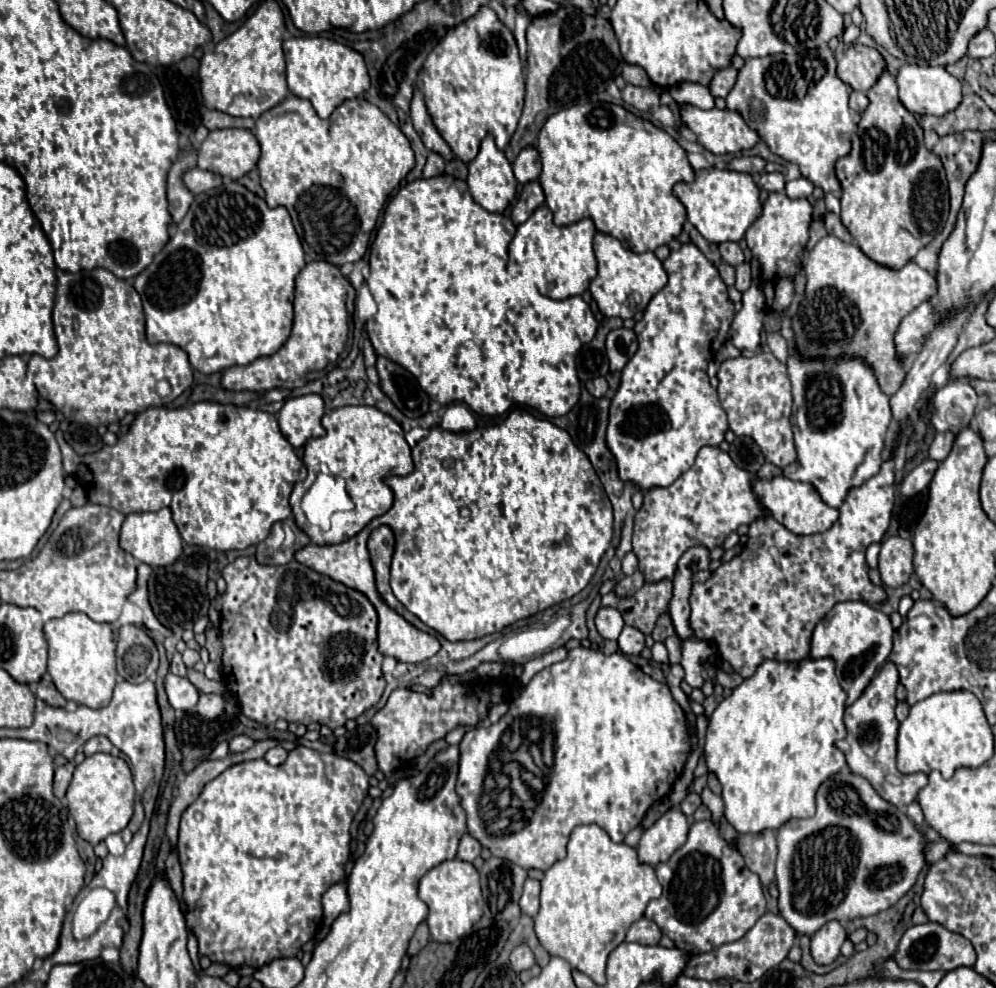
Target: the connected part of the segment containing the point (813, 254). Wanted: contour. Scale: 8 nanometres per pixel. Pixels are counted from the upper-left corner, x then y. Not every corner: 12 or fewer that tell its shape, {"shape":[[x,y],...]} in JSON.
{"shape":[[826,235],[792,317],[806,357],[862,357],[902,387],[894,331],[938,291]]}

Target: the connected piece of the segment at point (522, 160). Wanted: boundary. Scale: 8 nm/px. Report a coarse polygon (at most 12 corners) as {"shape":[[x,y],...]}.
{"shape":[[524,147],[512,163],[520,183],[536,181],[540,155],[536,147]]}

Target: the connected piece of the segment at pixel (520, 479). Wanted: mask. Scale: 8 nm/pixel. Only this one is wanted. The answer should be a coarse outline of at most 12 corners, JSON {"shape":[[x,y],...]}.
{"shape":[[526,409],[430,429],[388,513],[296,561],[364,593],[378,649],[448,641],[574,597],[612,505],[564,429]]}

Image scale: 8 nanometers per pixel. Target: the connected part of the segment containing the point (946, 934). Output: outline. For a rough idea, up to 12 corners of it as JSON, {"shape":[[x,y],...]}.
{"shape":[[938,923],[910,927],[902,969],[972,967],[972,943]]}

